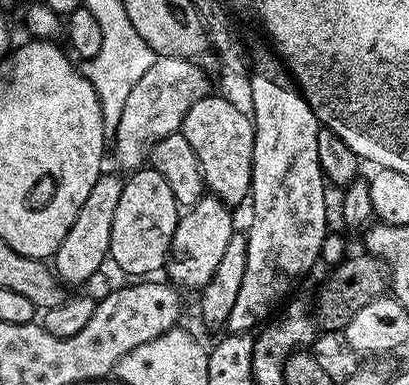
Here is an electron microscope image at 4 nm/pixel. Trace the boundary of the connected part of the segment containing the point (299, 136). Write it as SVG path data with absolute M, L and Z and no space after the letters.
M269 49L266 50L260 51L255 58L253 55L250 68L248 110L254 123L254 147L248 206L254 209L254 219L250 222L250 230L245 231L248 264L244 264L244 280L236 295L236 304L232 304L232 312L228 312L228 320L224 323L225 329L231 334L250 334L275 313L274 305L278 301L281 303L291 293L289 290L293 288L294 281L304 277L314 265L319 265L320 244L324 244L324 236L328 232L328 183L320 168L320 155L316 152L320 129L318 117L312 112L301 90L294 85L289 70Z

